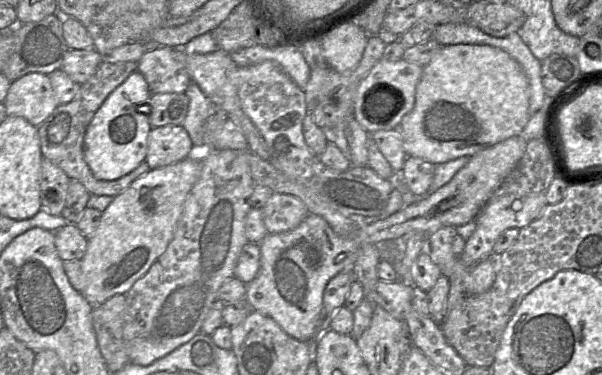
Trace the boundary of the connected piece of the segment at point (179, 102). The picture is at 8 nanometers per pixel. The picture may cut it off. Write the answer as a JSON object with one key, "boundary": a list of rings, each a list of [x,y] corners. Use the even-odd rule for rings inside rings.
{"boundary":[[[185,93],[150,94],[147,109],[150,107],[149,122],[152,128],[165,125],[182,125],[189,99]]]}

